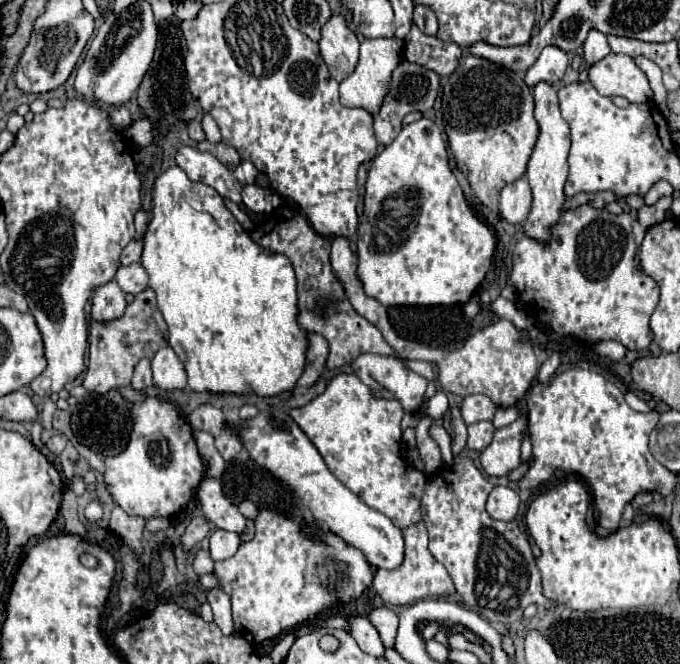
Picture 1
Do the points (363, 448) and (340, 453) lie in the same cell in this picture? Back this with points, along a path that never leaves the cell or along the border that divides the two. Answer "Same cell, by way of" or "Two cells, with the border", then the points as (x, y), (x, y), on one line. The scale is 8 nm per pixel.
Same cell, by way of (346, 456)

